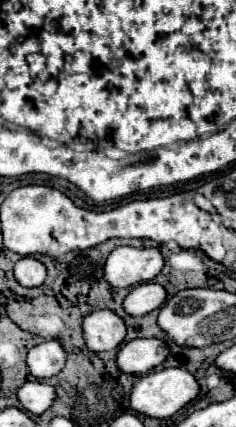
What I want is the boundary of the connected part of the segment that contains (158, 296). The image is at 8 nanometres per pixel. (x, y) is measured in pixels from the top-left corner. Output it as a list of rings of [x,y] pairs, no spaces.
[[[141,283],[125,297],[125,311],[129,315],[147,315],[167,301],[167,291],[159,283]]]

